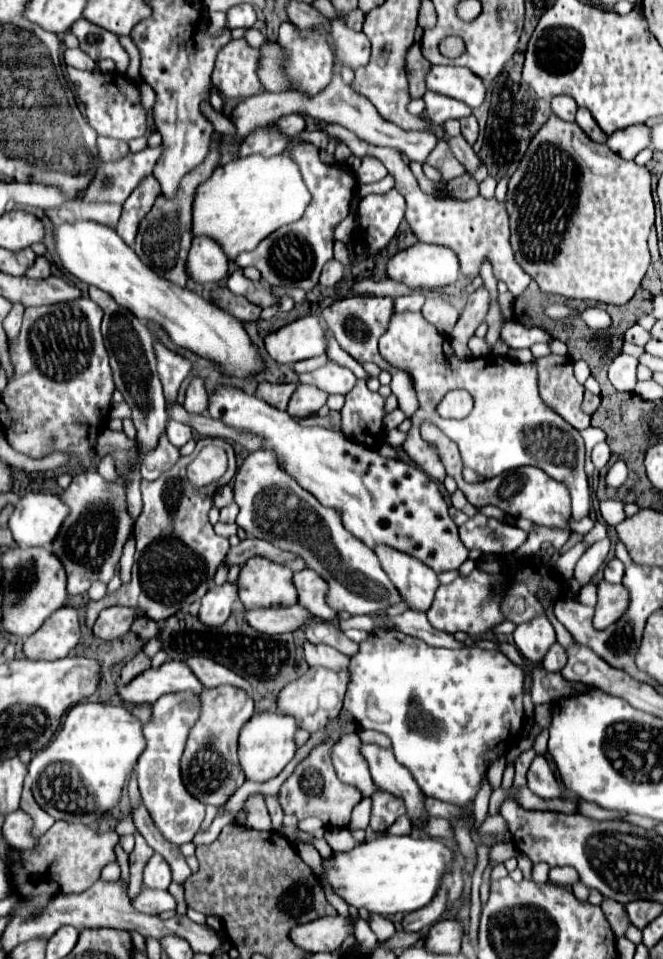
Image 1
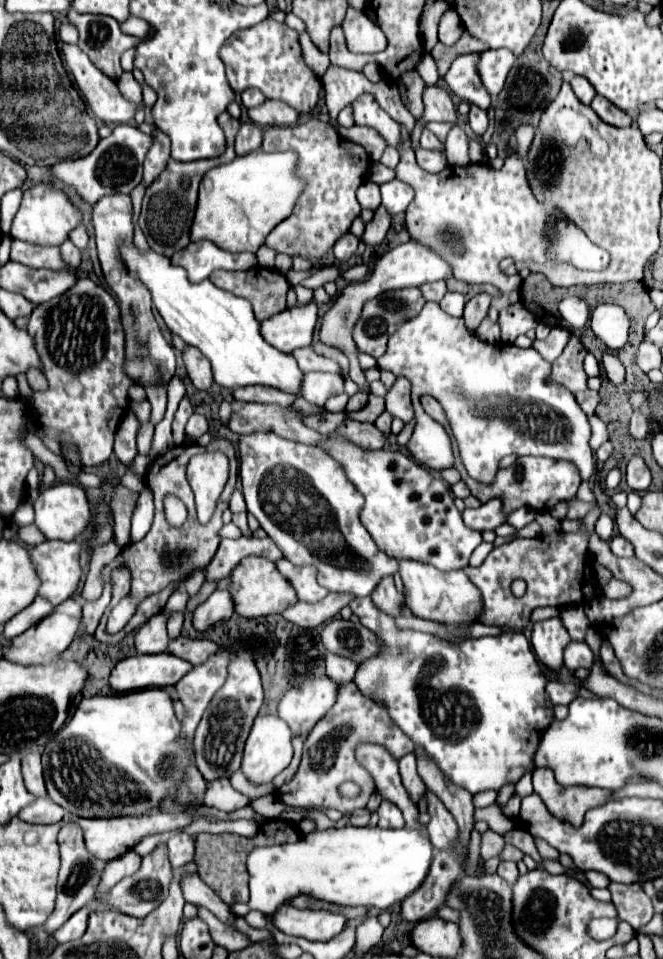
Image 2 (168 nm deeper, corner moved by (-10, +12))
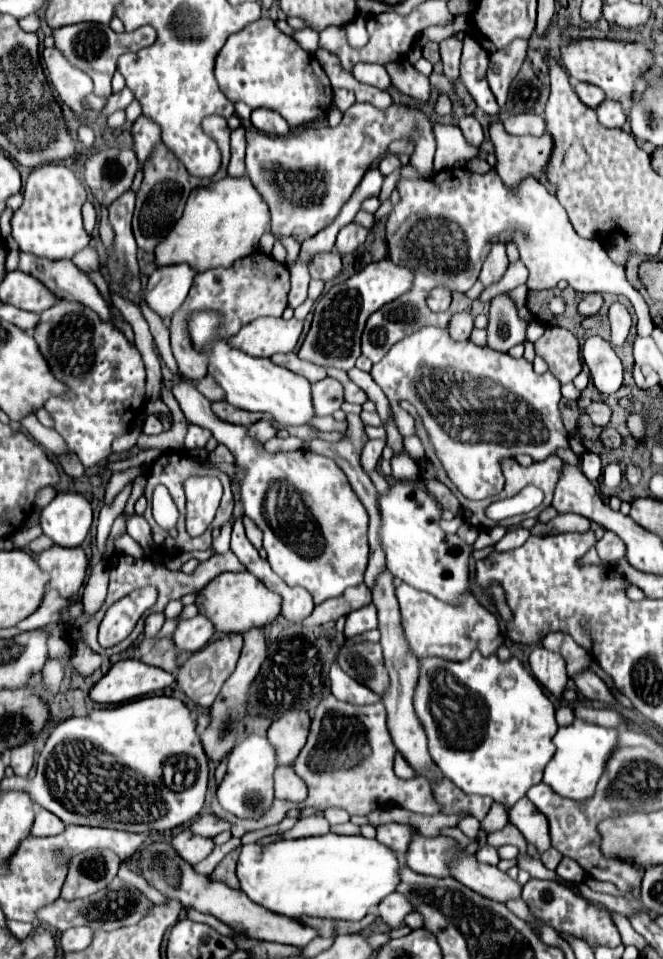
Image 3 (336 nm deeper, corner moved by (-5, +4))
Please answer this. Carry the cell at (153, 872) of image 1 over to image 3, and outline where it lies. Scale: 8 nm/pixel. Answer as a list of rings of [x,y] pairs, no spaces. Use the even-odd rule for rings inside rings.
[[[182,828],[174,838],[172,838],[172,846],[176,848],[176,852],[190,862],[192,866],[196,866],[198,862],[202,862],[214,848],[214,840],[194,834],[190,828]]]

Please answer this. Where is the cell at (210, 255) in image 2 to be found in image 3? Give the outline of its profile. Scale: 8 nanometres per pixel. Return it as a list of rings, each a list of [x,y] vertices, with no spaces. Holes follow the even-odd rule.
[[[186,264],[156,268],[146,282],[142,300],[160,318],[170,318],[186,300],[194,276],[196,272]]]

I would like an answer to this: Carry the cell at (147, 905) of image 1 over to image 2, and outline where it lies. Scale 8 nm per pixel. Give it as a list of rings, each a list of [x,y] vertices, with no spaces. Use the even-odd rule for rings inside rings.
[[[159,844],[151,854],[147,854],[143,858],[143,864],[141,864],[139,872],[135,872],[133,876],[121,880],[119,884],[115,884],[115,888],[107,894],[105,900],[107,900],[107,904],[113,910],[119,910],[123,914],[131,914],[131,916],[143,918],[143,916],[147,916],[151,910],[155,910],[167,898],[171,876],[173,876],[173,870],[171,870],[169,860],[167,860],[167,846]]]

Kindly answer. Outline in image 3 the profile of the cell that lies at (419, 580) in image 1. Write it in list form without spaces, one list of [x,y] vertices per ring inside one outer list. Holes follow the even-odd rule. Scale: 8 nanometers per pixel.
[[[400,584],[396,588],[396,598],[400,602],[402,616],[402,632],[406,642],[410,642],[410,652],[420,660],[426,656],[438,656],[442,660],[462,662],[478,650],[482,656],[492,656],[504,644],[504,634],[500,630],[498,616],[484,608],[474,596],[464,596],[462,604],[454,608],[452,604],[440,602],[438,598],[416,590],[408,584]]]

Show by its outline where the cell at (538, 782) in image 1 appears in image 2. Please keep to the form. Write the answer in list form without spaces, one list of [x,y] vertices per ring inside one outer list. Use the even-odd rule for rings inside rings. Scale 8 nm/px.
[[[549,768],[533,770],[533,788],[543,798],[551,814],[581,826],[587,810],[607,802],[611,790],[587,788],[587,786],[561,786]]]

